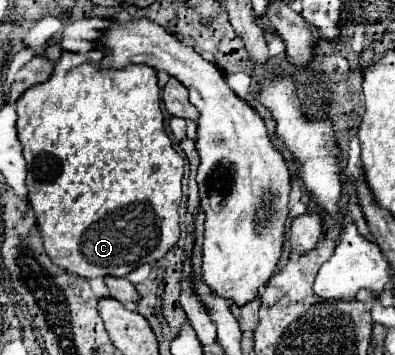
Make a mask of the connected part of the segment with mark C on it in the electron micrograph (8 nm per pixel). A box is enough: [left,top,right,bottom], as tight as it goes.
[17,50,183,278]

